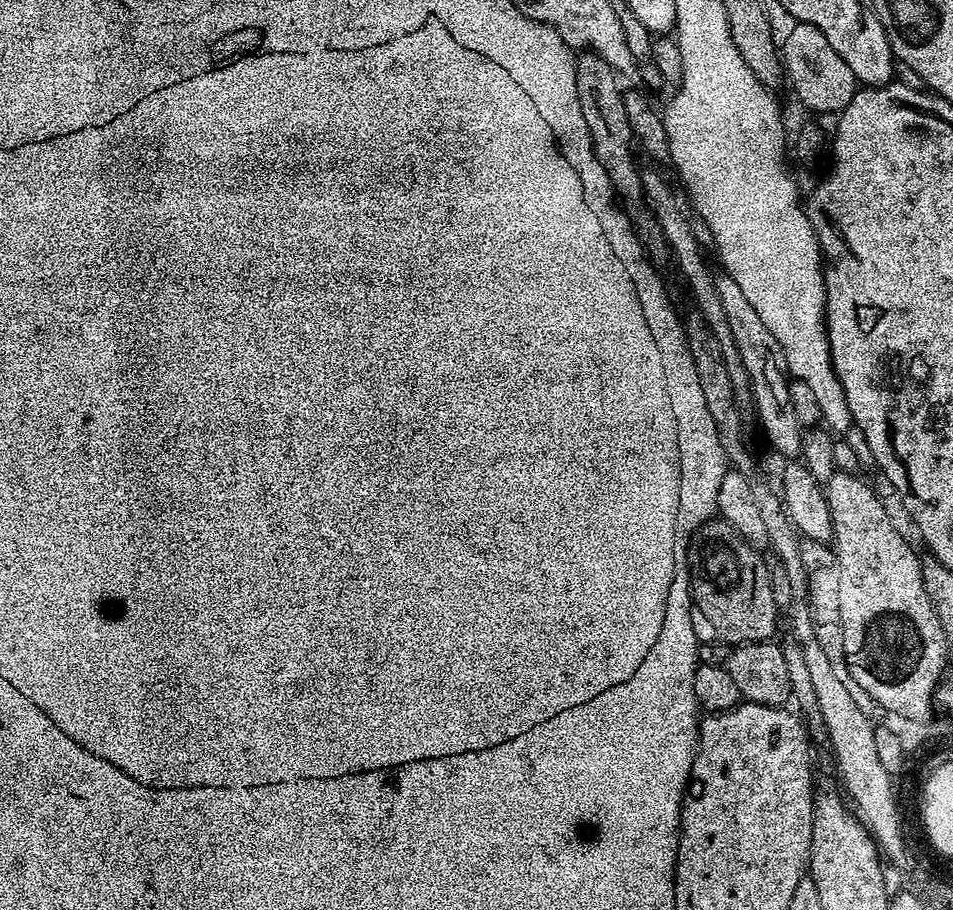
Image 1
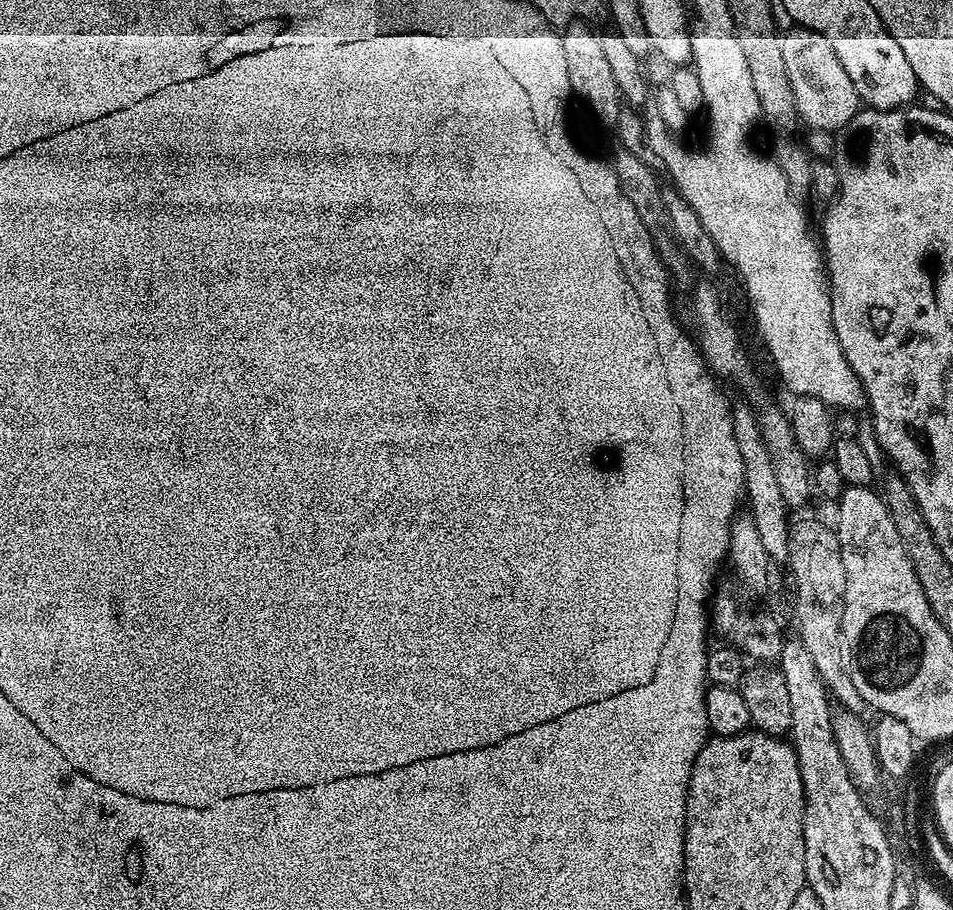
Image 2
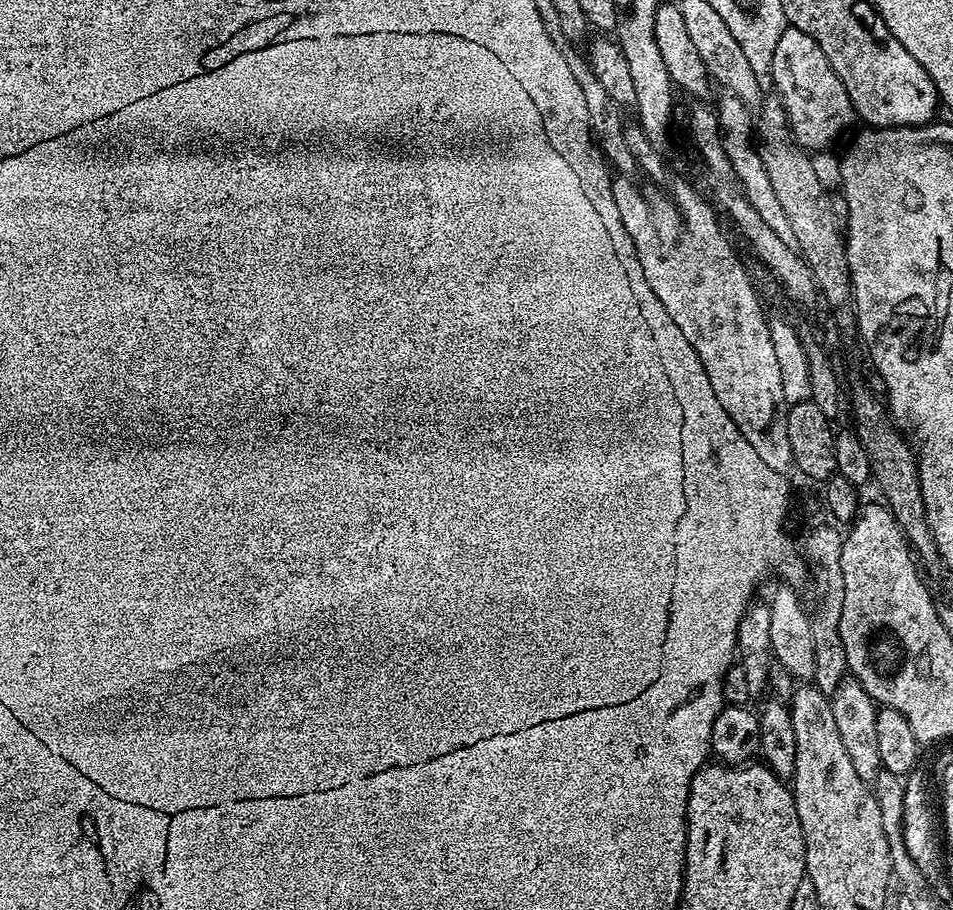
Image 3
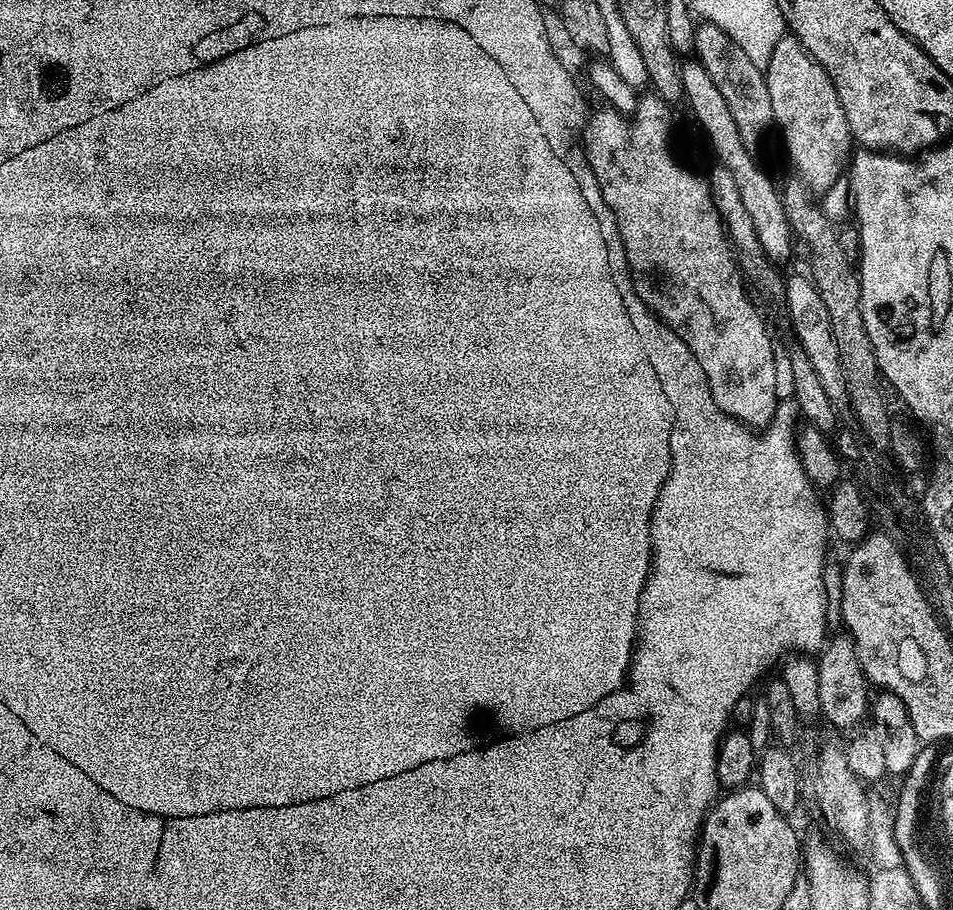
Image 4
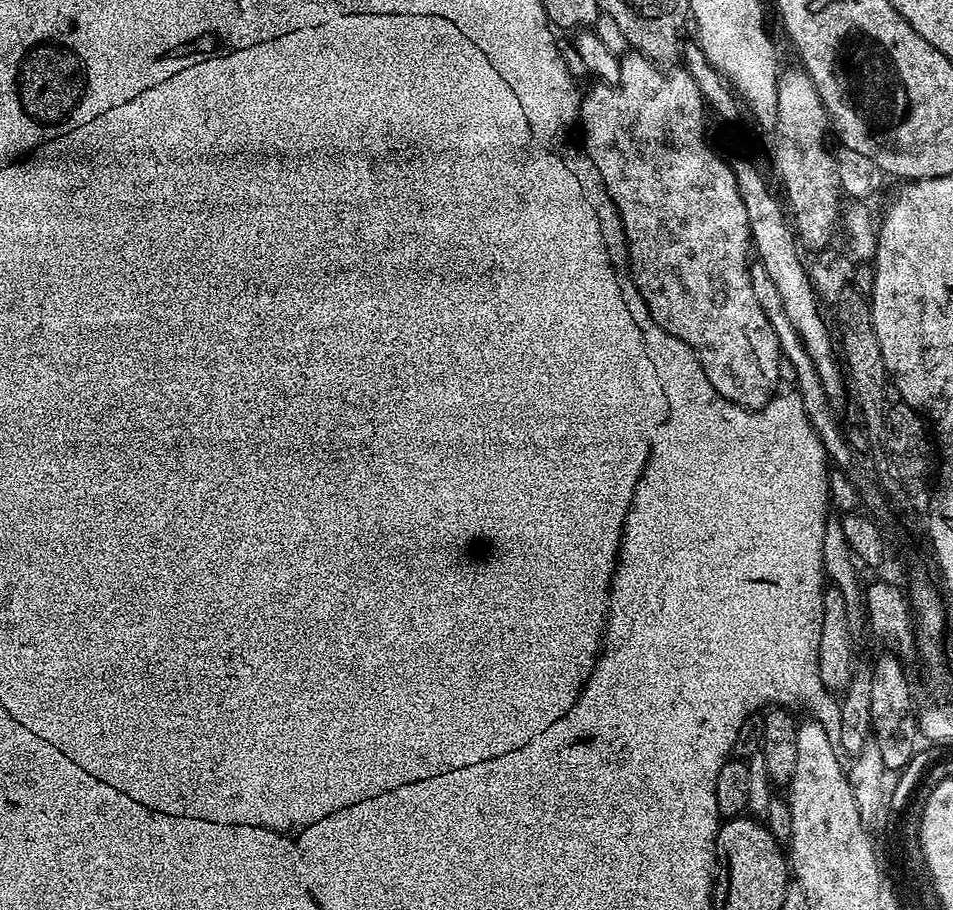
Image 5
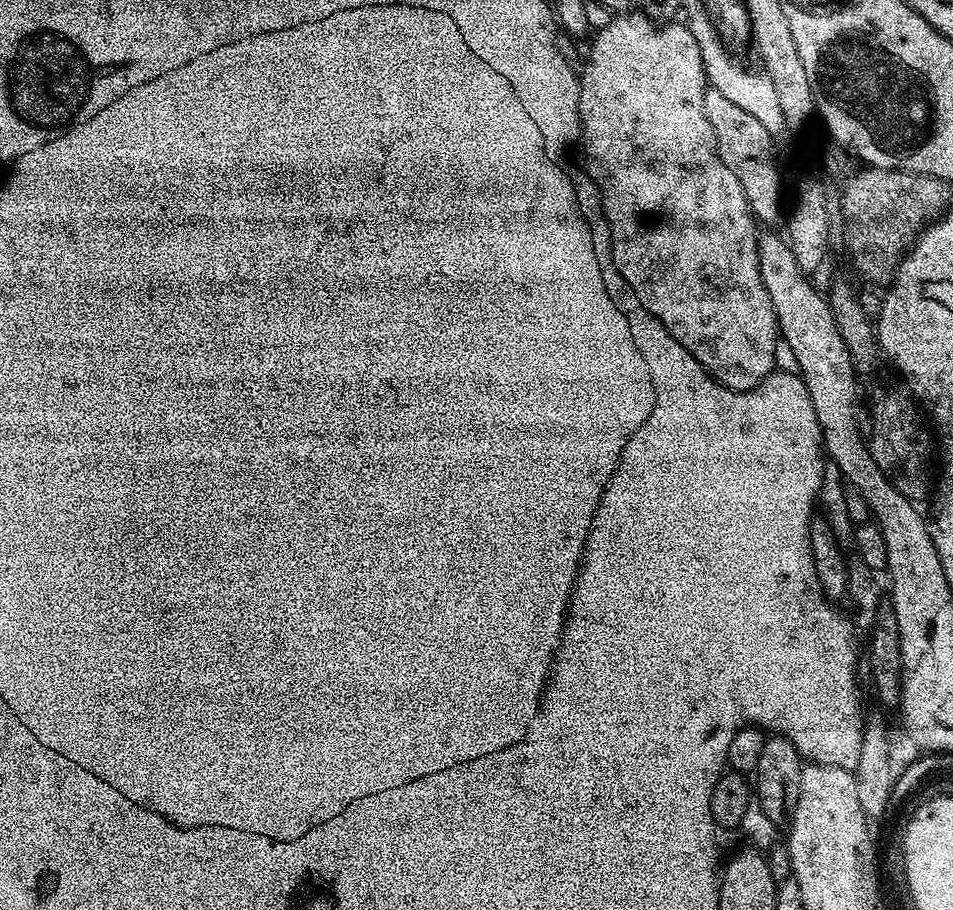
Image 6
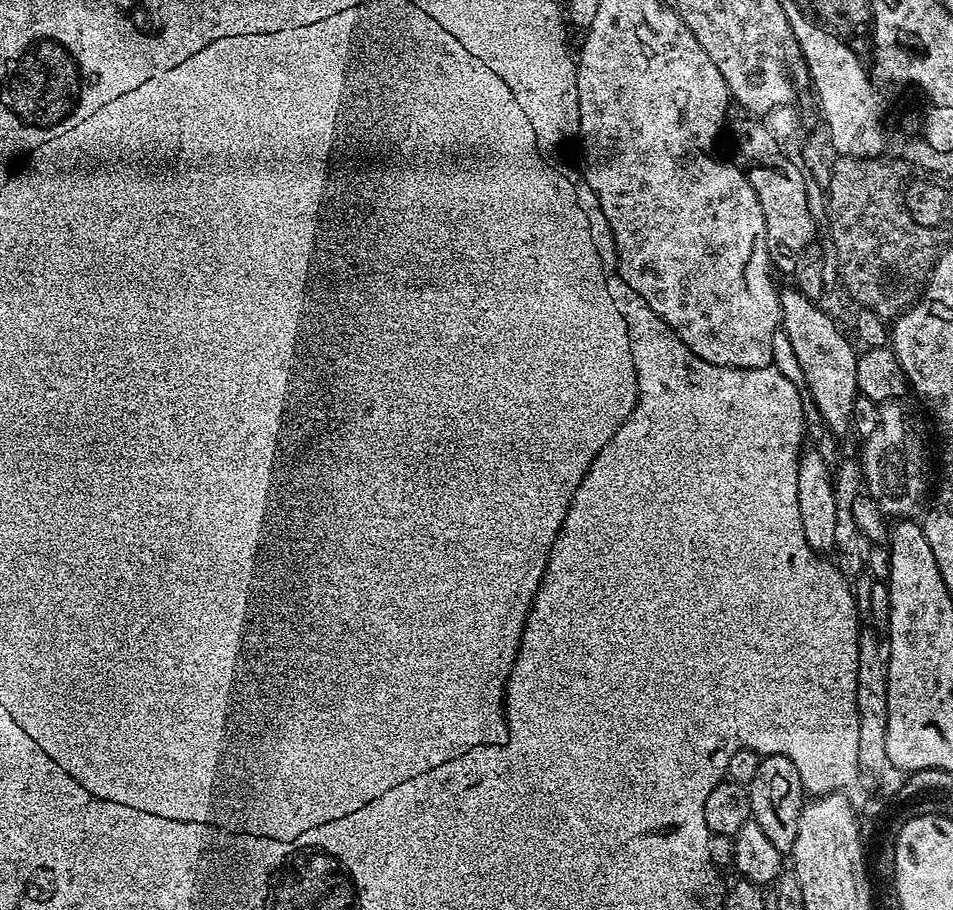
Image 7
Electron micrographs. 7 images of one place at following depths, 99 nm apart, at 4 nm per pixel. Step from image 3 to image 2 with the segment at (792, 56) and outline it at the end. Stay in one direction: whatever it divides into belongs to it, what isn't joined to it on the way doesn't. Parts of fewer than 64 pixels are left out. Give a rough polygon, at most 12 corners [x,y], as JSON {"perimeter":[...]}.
{"perimeter":[[793,27],[782,59],[809,129],[839,133],[862,101],[834,46]]}

